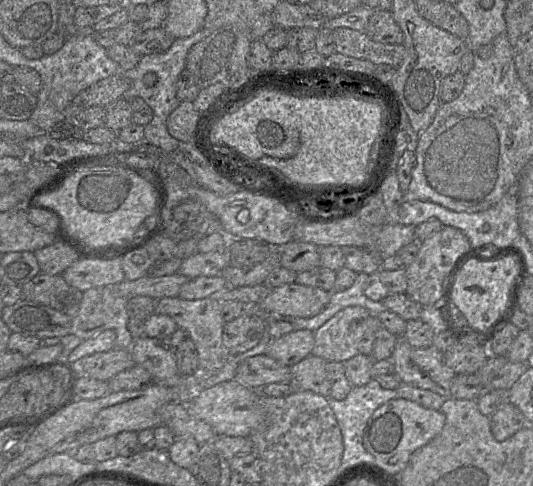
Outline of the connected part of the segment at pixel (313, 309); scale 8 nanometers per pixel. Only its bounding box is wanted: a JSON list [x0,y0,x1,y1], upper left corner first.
[258,283,331,318]

